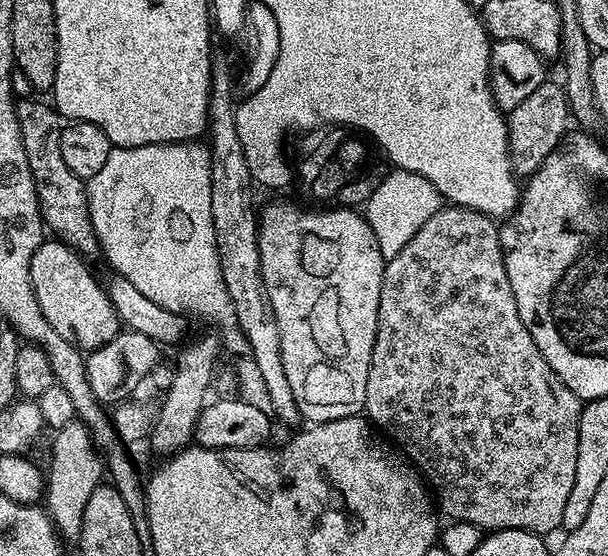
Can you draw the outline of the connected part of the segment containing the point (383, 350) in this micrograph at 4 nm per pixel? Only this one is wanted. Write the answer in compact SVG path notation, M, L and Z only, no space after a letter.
M446 204L435 215L431 215L423 227L419 227L415 239L411 239L411 243L407 243L399 255L386 260L379 291L379 323L375 331L375 347L371 351L371 367L367 371L364 412L368 420L382 434L392 438L396 448L412 462L435 494L436 504L442 514L445 512L453 521L476 525L482 531L522 529L528 533L546 535L552 529L560 530L563 506L575 483L582 408L581 400L565 386L559 375L555 375L555 371L551 371L551 363L543 359L535 339L531 339L527 327L523 327L523 319L519 319L519 307L515 307L515 291L511 291L511 279L507 279L499 225L494 218L474 209L464 209L461 205Z

